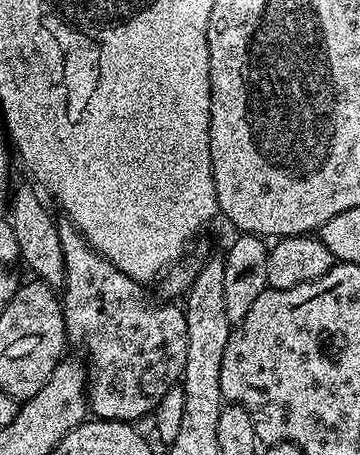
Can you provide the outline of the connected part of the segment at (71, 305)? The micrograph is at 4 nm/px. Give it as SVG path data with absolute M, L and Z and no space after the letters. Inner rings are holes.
M62 219L58 221L58 230L60 231L61 247L64 251L64 259L66 260L66 280L64 282L64 290L66 289L66 297L64 293L64 304L62 306L62 314L66 320L66 336L71 342L74 341L78 345L82 345L84 352L90 356L88 360L88 405L91 412L101 420L109 421L125 421L127 423L136 423L137 420L157 410L159 403L164 399L164 395L168 395L168 391L175 388L181 382L188 363L188 343L189 331L186 322L185 312L181 308L177 309L177 304L166 303L170 305L157 305L148 294L145 293L143 282L133 281L128 275L124 275L120 270L112 264L106 257L102 256L91 247L88 239L84 234L76 228L73 221Z

